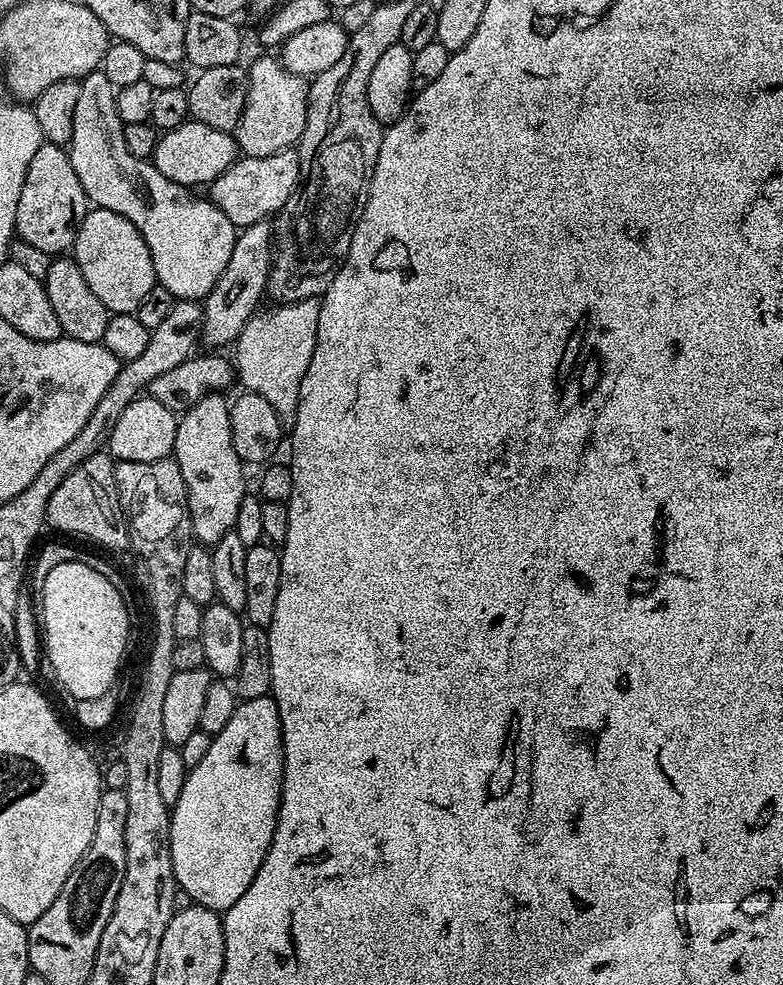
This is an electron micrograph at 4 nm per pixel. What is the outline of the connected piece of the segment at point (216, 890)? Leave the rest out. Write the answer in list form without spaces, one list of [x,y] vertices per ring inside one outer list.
[[[271,695],[237,703],[234,718],[230,718],[226,730],[213,735],[210,751],[202,758],[202,762],[188,769],[186,786],[182,786],[178,802],[170,808],[172,821],[168,841],[176,887],[192,899],[189,901],[193,905],[223,914],[230,910],[230,906],[234,906],[234,902],[238,902],[238,898],[242,898],[242,894],[246,894],[274,838],[283,781],[284,743],[278,706],[272,701]]]

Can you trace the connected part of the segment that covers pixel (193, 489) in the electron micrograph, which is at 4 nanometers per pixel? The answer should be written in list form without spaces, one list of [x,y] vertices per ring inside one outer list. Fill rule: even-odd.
[[[205,394],[179,417],[176,425],[174,459],[182,470],[182,482],[188,491],[188,513],[192,535],[201,545],[211,546],[233,531],[238,518],[238,506],[246,494],[244,488],[245,465],[234,450],[230,438],[229,401],[220,394]]]

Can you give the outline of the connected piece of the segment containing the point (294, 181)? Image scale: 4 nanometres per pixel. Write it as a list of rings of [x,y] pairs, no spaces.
[[[287,148],[266,158],[241,155],[210,185],[210,199],[237,229],[275,217],[296,192],[300,181],[300,153]]]

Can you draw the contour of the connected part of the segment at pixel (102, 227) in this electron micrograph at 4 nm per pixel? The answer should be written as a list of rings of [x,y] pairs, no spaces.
[[[93,207],[84,215],[84,221],[81,222],[76,235],[74,259],[82,270],[82,278],[86,278],[90,290],[94,290],[94,294],[98,294],[98,298],[102,298],[102,302],[112,314],[135,313],[142,298],[146,298],[146,294],[150,294],[152,287],[158,283],[152,255],[142,234],[134,226],[134,222],[122,218],[122,214],[114,214],[114,210]]]

